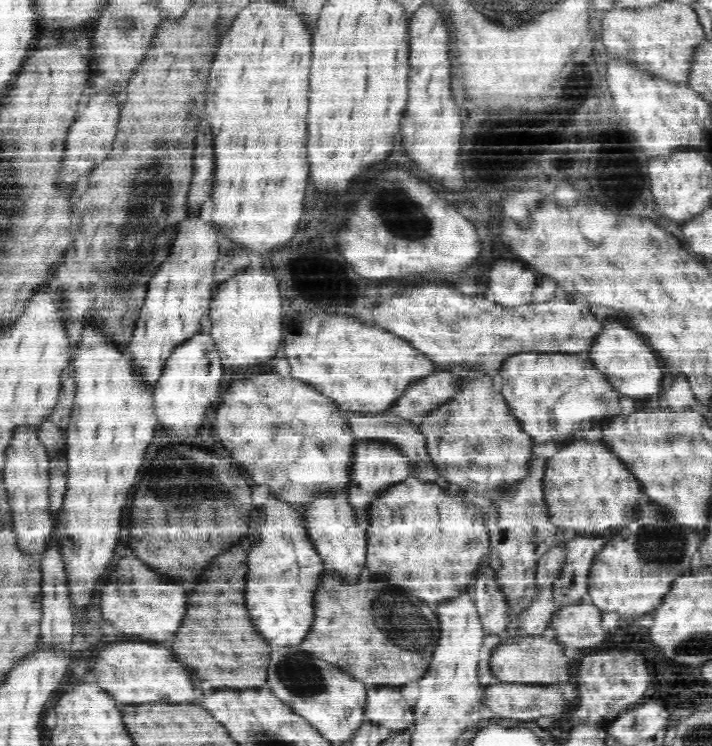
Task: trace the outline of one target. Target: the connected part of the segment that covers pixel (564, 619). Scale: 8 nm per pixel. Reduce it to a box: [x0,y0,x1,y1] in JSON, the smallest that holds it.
[550,604,608,648]

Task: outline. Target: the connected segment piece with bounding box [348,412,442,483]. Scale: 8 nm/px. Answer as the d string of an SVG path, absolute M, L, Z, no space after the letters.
M388 412L385 415L350 414L348 422L350 422L350 430L354 438L358 438L360 441L378 442L393 446L397 452L402 453L408 459L412 477L427 483L436 482L442 478L437 466L430 462L426 433L421 429L418 421L403 419L400 415Z

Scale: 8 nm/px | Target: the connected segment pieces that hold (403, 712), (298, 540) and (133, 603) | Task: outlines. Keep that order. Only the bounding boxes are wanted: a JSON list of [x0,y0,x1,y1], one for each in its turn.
[[367,688,413,730],[247,498,326,648],[102,558,190,642]]

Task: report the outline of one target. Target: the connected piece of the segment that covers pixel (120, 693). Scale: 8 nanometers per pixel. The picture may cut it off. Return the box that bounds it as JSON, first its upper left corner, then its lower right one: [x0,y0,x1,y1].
[94,642,196,704]

